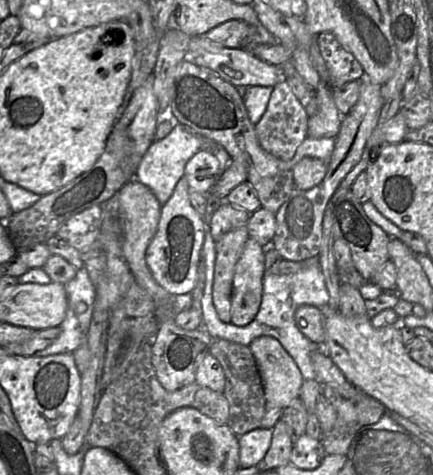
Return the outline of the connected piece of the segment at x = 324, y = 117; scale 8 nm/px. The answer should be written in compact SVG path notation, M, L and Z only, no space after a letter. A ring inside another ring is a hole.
M321 80L316 91L318 110L308 119L308 136L312 138L332 137L336 138L342 116L336 108L332 90L329 85Z

